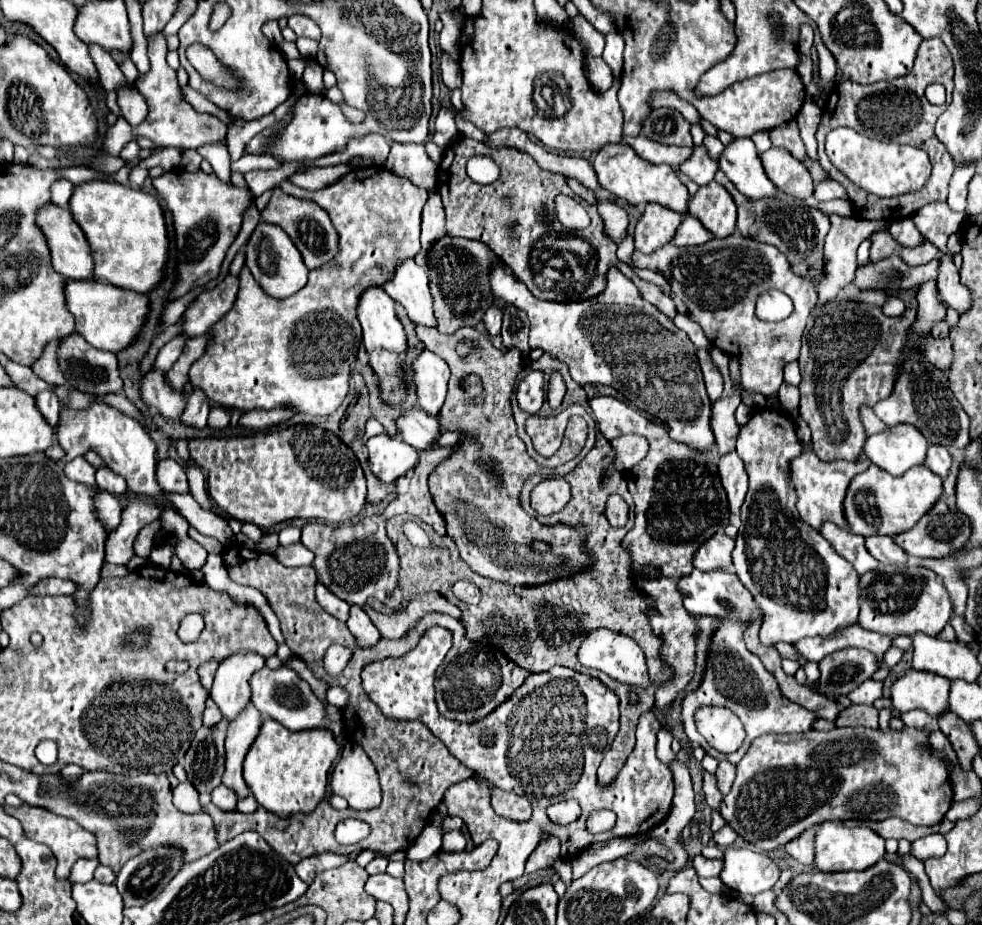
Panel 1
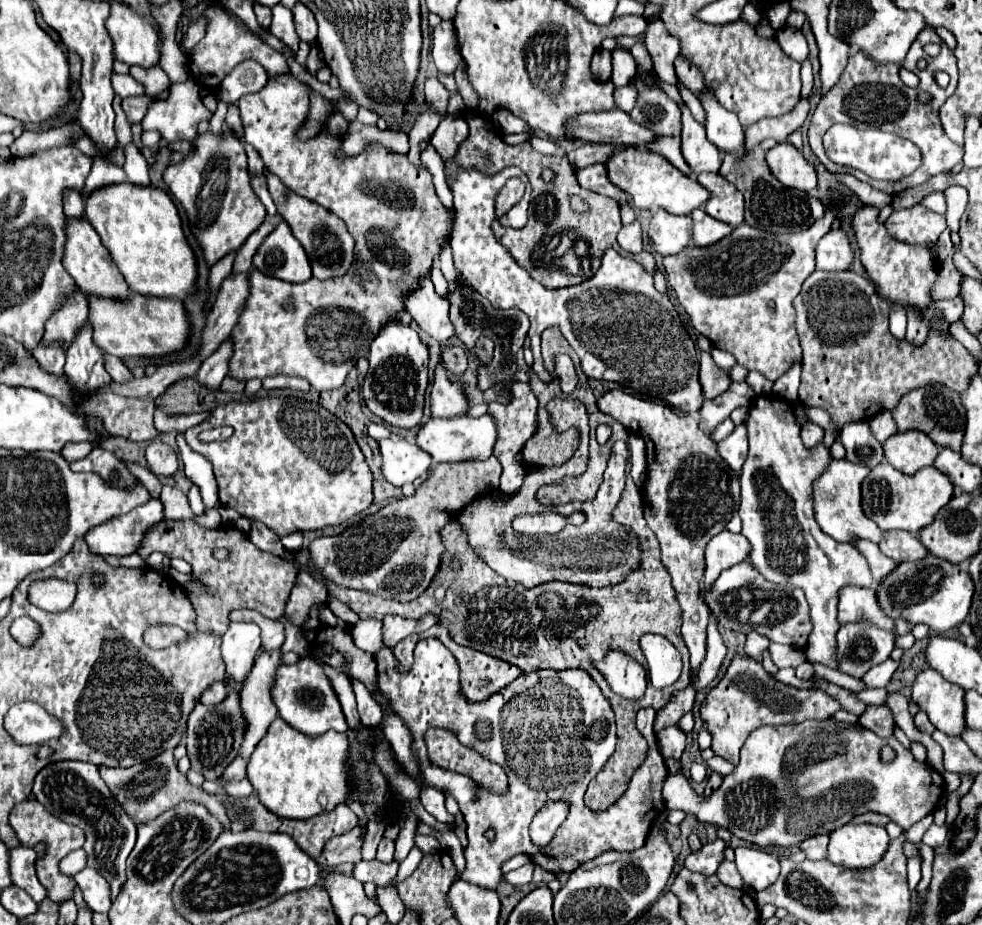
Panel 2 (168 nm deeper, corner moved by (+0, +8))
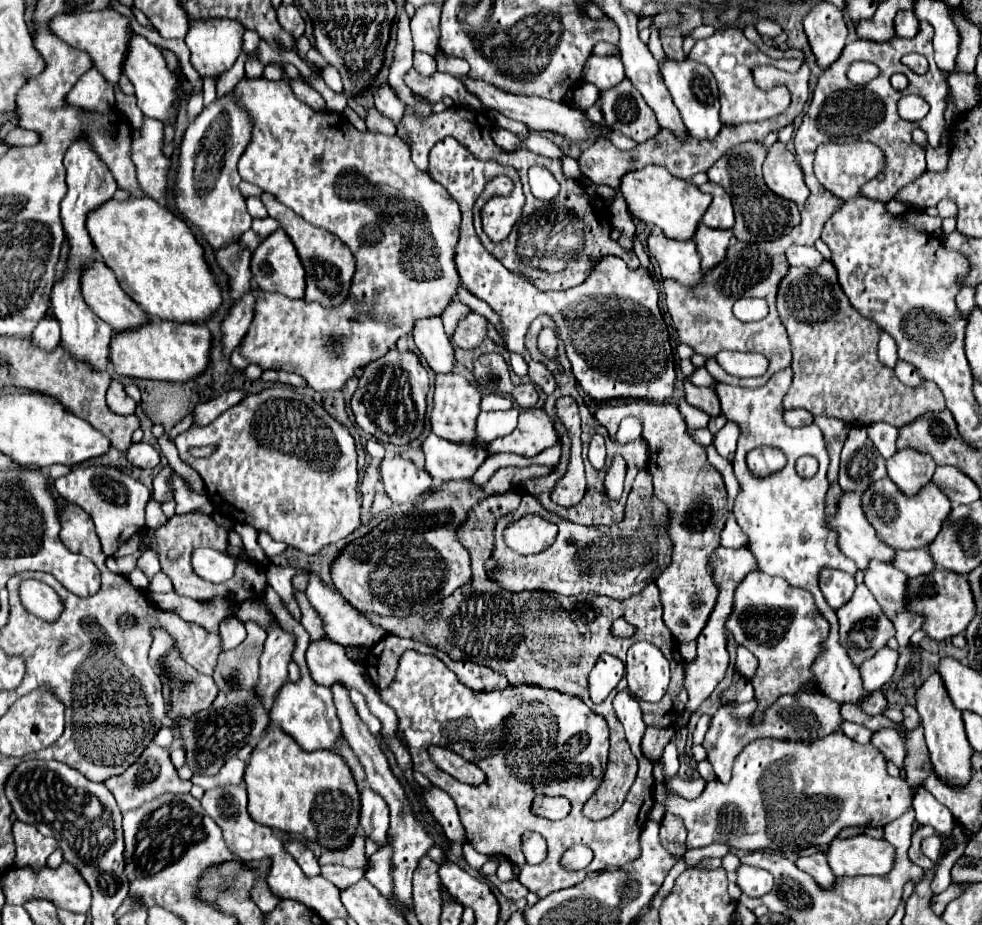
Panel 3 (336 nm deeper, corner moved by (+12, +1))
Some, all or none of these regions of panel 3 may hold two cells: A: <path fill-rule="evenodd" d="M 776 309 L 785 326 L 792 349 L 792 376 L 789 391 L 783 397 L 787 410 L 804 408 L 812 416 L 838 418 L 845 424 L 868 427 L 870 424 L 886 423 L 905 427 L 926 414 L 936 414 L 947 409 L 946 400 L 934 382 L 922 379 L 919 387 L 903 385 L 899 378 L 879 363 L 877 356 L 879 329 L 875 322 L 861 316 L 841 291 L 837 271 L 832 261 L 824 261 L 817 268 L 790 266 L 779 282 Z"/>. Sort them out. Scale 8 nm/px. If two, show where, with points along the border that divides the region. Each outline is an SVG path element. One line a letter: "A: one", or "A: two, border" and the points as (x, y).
A: one

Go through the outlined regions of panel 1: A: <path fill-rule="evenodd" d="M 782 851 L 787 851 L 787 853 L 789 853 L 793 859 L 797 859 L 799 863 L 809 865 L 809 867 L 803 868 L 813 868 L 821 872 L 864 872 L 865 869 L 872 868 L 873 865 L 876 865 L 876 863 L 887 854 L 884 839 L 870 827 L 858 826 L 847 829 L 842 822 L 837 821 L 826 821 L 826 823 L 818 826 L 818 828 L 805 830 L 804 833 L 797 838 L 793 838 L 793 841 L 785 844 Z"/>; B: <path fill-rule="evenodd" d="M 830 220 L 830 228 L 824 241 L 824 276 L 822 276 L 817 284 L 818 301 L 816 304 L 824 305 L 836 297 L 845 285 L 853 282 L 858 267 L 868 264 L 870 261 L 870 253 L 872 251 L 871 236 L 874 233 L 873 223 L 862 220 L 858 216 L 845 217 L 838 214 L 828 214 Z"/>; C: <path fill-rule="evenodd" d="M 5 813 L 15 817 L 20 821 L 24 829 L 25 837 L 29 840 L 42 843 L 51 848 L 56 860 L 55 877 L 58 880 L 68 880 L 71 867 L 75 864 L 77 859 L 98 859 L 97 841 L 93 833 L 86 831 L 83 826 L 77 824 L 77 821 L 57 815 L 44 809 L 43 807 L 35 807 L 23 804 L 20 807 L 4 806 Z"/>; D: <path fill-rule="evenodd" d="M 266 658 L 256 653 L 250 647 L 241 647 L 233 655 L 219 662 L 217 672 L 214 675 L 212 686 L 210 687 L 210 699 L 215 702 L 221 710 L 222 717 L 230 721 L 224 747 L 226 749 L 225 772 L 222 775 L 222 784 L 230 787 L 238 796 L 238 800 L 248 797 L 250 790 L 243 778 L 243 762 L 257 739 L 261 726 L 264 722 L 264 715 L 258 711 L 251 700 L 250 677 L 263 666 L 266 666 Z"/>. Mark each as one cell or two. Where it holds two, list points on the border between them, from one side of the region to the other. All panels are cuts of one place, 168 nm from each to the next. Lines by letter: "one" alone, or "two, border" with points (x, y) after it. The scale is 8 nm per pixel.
A: two, border (816, 828), (813, 836), (813, 867)
B: two, border (870, 239), (868, 237), (865, 238), (856, 249), (856, 261), (860, 266)
C: one
D: two, border (249, 700), (243, 710), (230, 722)

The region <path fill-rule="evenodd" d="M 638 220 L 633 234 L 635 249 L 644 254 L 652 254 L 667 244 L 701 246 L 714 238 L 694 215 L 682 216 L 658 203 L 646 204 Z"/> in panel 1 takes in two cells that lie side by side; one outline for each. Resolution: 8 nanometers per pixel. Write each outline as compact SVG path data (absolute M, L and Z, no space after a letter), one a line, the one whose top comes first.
M648 203L638 220L633 234L635 249L652 254L664 245L672 244L684 216L658 203Z
M687 214L677 228L672 245L681 248L701 246L713 240L713 238L714 235L708 232L708 229L703 226L697 217Z

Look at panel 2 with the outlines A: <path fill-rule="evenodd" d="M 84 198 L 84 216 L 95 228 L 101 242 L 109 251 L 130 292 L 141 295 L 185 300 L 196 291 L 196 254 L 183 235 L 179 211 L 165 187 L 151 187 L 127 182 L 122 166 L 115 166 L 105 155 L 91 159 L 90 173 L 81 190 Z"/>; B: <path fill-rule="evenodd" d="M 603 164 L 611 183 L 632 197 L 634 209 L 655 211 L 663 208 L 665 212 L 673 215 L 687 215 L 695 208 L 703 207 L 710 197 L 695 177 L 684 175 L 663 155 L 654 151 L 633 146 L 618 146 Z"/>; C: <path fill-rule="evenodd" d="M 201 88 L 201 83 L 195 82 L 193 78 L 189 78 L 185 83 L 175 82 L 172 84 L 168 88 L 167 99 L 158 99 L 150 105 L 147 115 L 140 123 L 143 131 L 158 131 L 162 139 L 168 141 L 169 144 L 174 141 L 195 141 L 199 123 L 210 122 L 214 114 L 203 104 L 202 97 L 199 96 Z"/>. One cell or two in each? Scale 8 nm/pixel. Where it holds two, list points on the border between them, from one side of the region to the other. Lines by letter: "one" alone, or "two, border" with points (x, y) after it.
A: two, border (126, 181), (106, 184), (92, 190), (85, 197)
B: one
C: one

